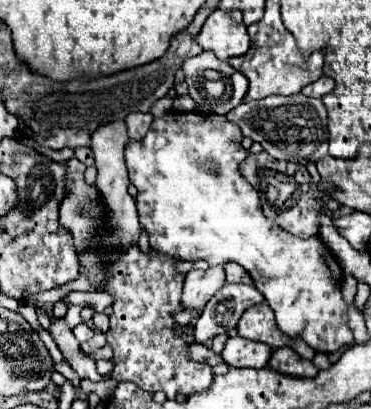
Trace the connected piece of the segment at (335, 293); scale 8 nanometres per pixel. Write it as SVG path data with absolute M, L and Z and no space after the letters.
M168 111L164 119L152 121L144 139L130 139L126 143L124 159L130 183L138 189L136 203L140 223L150 235L150 247L184 261L206 259L210 265L236 261L252 275L254 285L276 313L276 325L282 333L290 337L304 335L304 341L312 349L324 353L332 353L344 345L352 345L354 337L348 329L344 313L346 305L340 295L342 269L338 261L334 259L330 249L322 241L318 241L318 237L294 237L292 233L286 233L274 221L264 217L256 189L238 171L240 161L244 161L248 155L248 151L242 149L240 139L240 129L234 123L226 121L224 115Z

